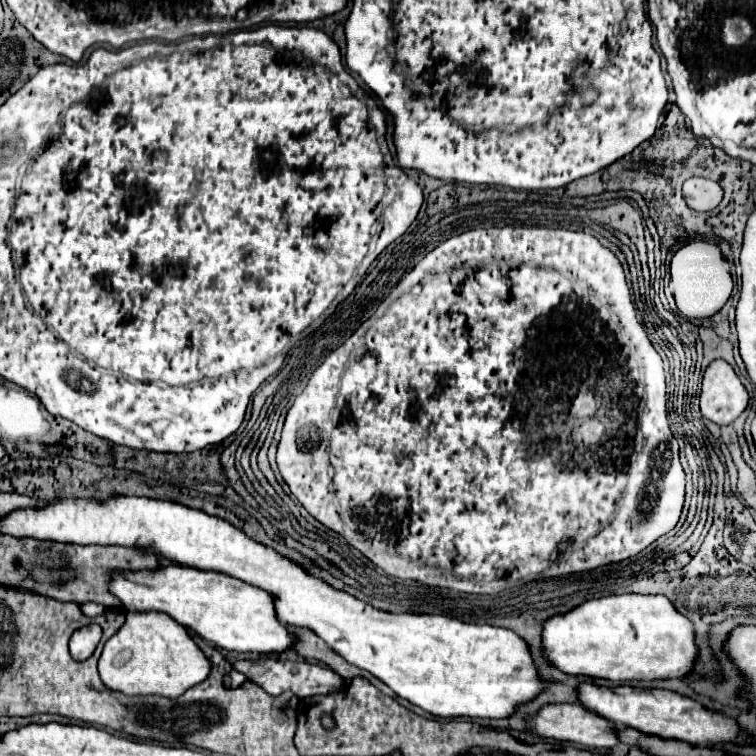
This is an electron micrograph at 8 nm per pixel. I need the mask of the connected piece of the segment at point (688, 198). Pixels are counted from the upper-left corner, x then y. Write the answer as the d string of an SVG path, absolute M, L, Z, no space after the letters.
M689 178L683 184L683 198L689 208L699 212L709 212L723 200L723 188L707 178Z

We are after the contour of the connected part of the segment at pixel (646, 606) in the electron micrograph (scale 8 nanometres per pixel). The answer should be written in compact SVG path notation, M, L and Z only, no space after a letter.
M643 594L589 600L563 616L549 618L543 624L543 646L547 658L561 672L603 678L617 684L689 676L699 654L693 622L665 596Z

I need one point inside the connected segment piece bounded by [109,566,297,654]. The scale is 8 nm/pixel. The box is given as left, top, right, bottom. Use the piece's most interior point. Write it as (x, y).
(233, 615)

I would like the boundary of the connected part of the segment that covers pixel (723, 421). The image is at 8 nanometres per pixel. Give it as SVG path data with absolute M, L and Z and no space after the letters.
M713 360L703 374L701 412L719 426L733 424L747 408L749 394L725 360Z

